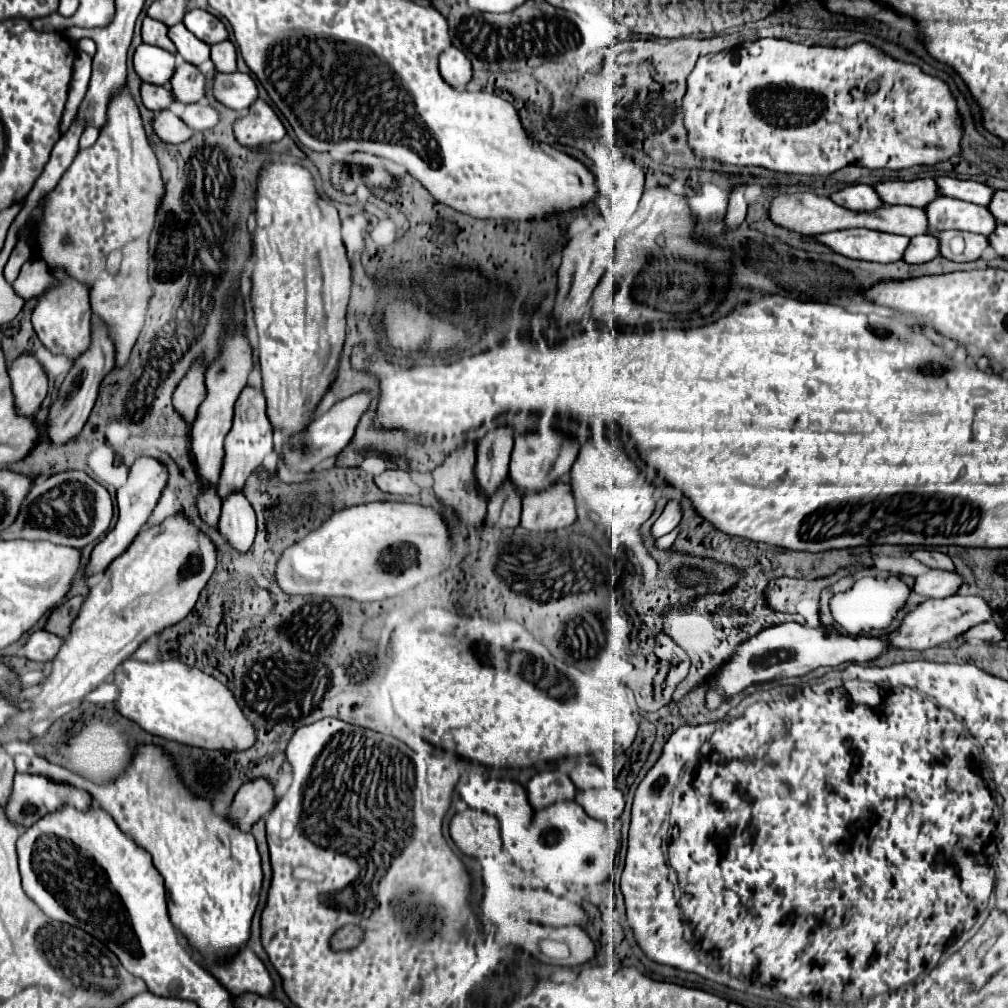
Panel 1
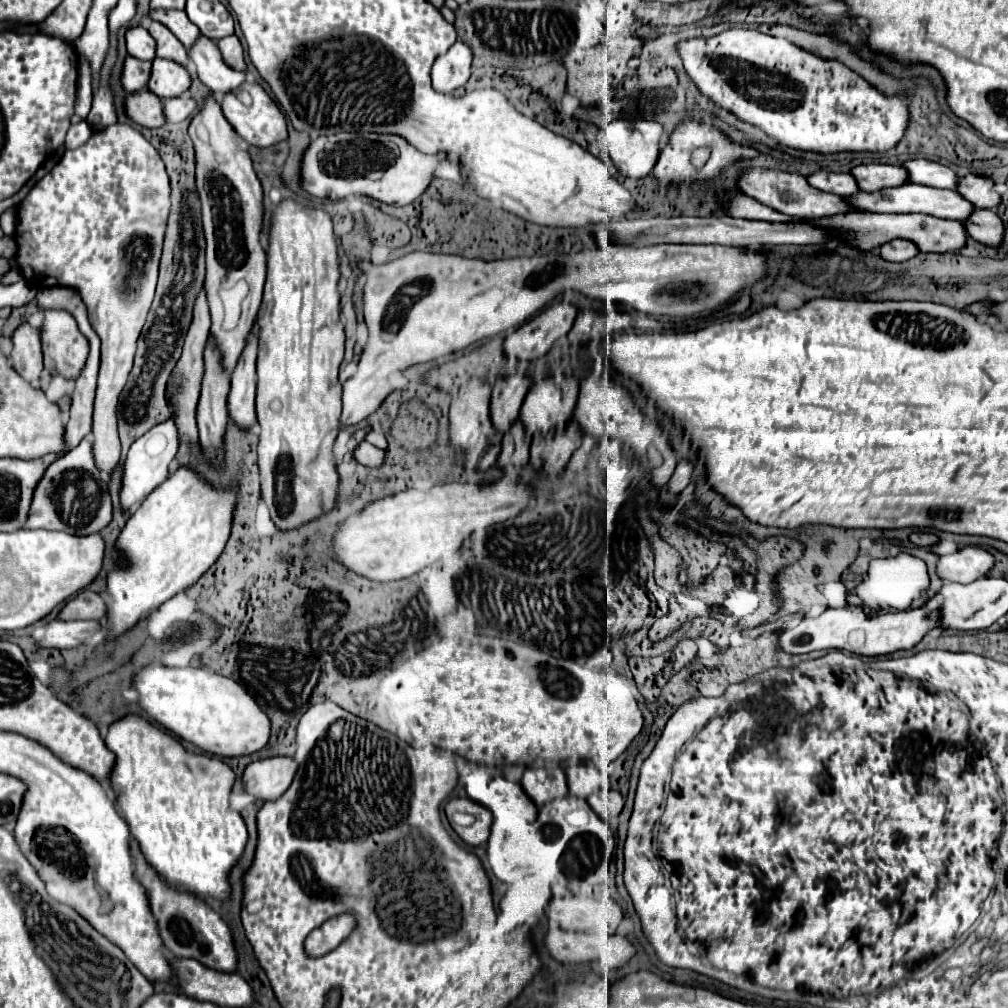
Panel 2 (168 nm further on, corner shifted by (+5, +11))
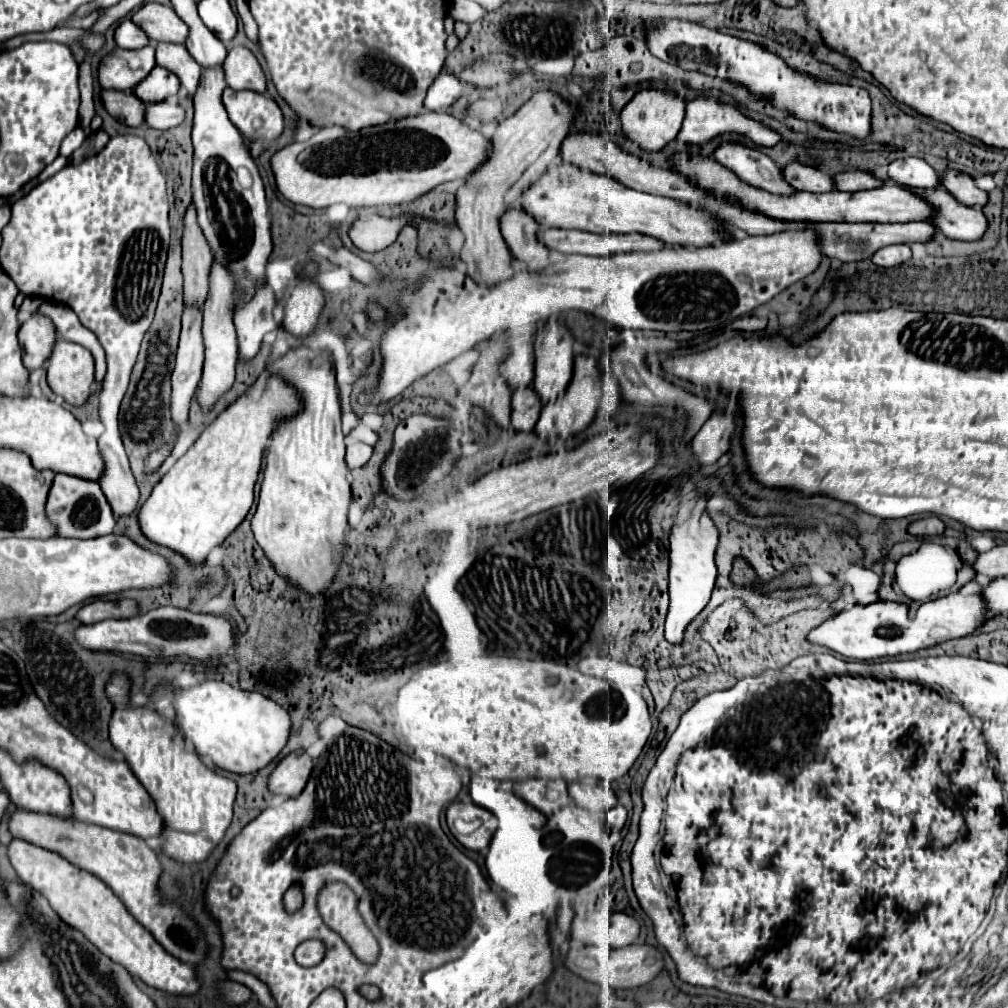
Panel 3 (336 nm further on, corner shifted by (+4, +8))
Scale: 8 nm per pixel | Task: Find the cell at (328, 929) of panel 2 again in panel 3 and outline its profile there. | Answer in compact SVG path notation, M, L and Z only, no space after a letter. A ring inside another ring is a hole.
M312 939L312 941L304 941L296 949L294 957L302 967L310 967L310 965L318 965L318 961L322 961L322 955L324 955L324 945L320 941Z

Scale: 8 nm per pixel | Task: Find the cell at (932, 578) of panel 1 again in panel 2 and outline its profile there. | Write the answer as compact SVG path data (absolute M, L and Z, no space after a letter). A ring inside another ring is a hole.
M965 546L959 552L941 556L937 560L937 576L941 582L959 582L969 584L987 572L993 566L993 556L977 546Z

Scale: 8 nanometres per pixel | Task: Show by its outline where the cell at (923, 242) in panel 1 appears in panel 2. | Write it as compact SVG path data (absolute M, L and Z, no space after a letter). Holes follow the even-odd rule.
M895 238L887 244L881 246L881 256L889 262L903 262L903 260L909 260L913 256L917 256L919 248L909 242L909 240L903 240L903 238Z

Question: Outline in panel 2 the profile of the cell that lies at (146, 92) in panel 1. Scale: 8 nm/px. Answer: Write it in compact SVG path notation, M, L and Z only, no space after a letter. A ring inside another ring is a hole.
M127 56L125 60L125 68L123 68L123 88L131 94L131 92L141 92L147 88L151 78L151 64L137 60L133 56Z

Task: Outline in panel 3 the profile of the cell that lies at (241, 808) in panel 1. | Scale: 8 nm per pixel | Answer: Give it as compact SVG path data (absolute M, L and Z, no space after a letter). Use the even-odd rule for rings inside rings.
M294 751L288 753L274 773L268 779L268 787L276 795L288 795L288 797L298 797L302 789L308 783L308 777L312 773L312 757L304 751Z

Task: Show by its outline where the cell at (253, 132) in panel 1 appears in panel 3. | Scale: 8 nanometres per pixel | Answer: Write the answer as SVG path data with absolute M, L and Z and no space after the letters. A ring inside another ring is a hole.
M224 89L222 103L230 121L240 129L244 139L250 141L250 153L260 155L284 131L284 117L276 101L266 99L254 91Z

